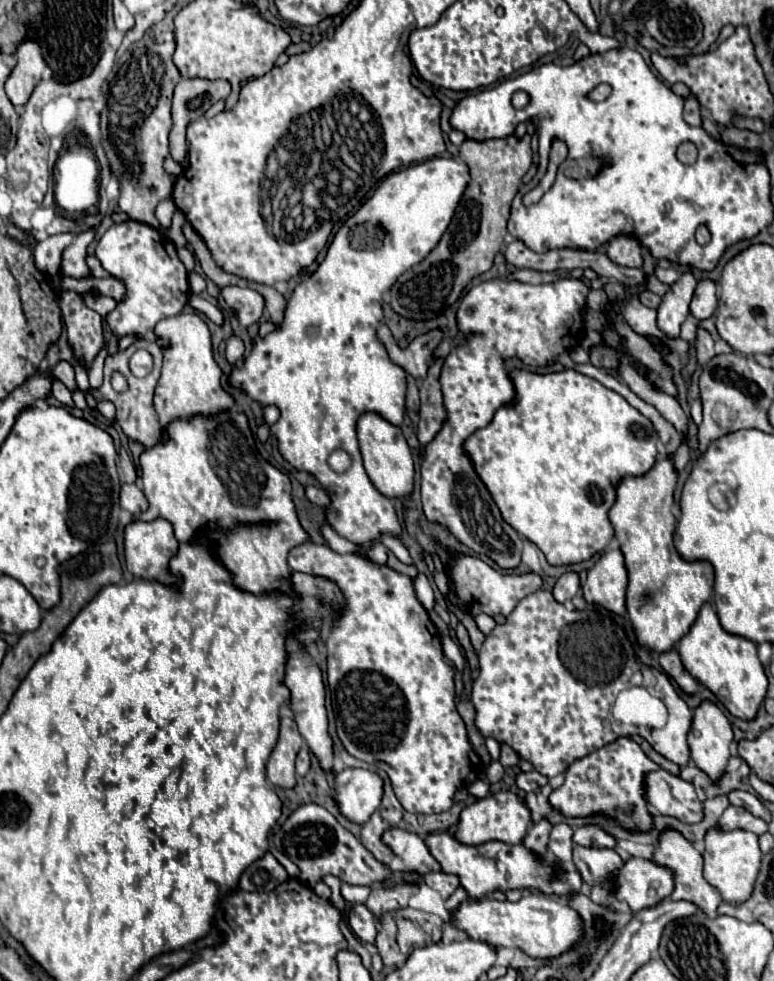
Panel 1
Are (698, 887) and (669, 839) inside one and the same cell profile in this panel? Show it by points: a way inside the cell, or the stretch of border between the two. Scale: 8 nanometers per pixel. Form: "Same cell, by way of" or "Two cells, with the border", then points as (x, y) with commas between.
Same cell, by way of (697, 884), (691, 865)

